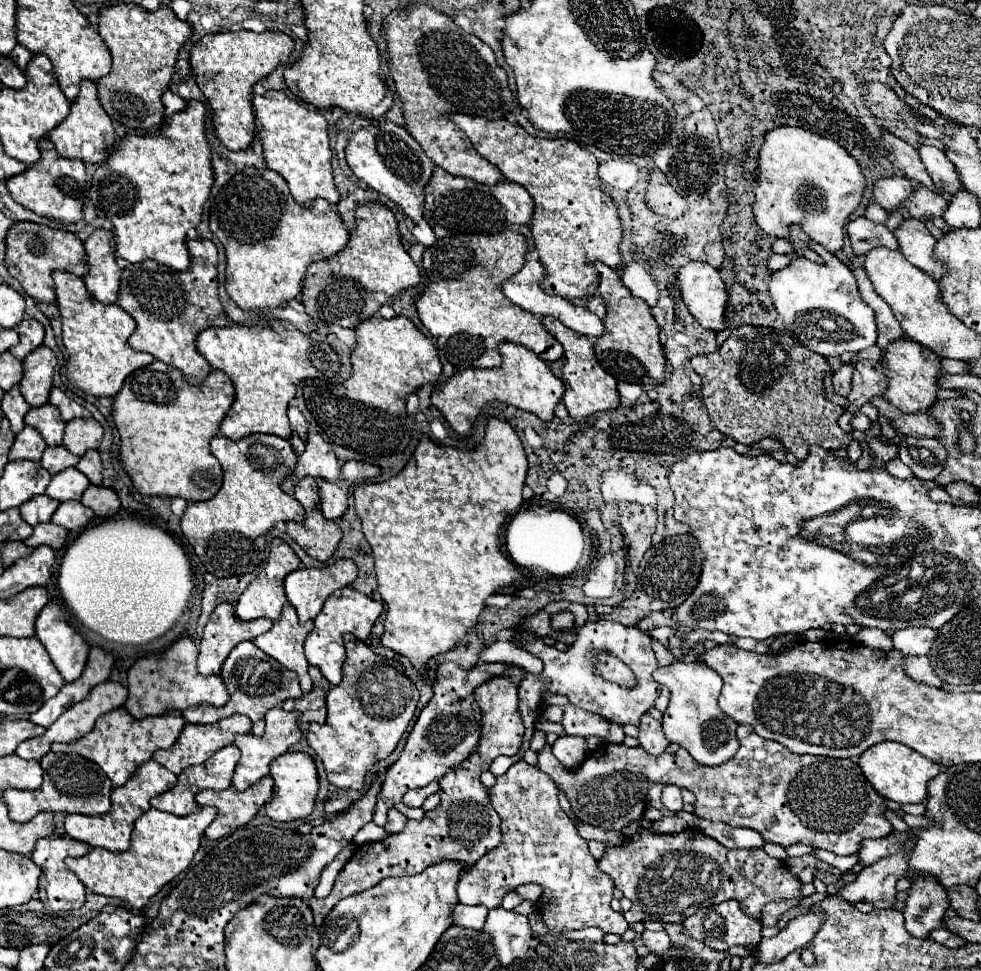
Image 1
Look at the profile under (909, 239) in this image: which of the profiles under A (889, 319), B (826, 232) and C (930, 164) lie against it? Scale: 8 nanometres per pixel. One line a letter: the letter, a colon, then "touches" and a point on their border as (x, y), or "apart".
A: apart
B: apart
C: apart

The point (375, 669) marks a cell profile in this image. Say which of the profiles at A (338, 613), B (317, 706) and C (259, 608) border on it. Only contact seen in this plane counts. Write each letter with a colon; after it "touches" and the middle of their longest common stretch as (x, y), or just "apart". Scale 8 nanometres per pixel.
A: touches (345, 653)
B: touches (326, 709)
C: apart

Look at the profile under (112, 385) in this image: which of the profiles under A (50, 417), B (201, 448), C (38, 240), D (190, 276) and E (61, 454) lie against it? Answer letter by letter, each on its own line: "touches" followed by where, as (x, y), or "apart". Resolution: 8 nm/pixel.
A: apart
B: touches (130, 373)
C: touches (53, 282)
D: touches (133, 332)
E: apart

